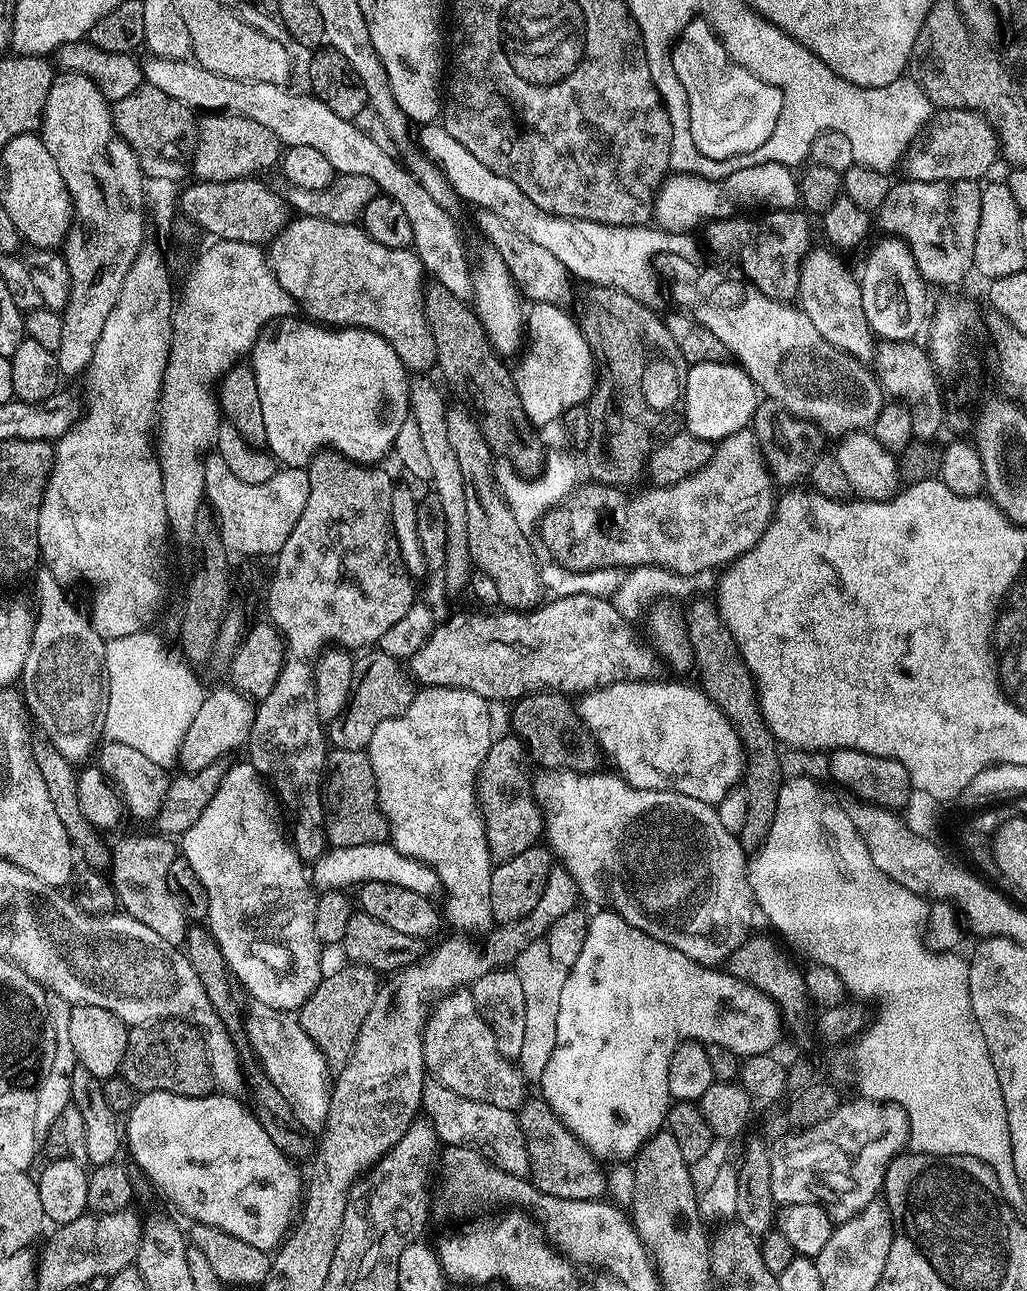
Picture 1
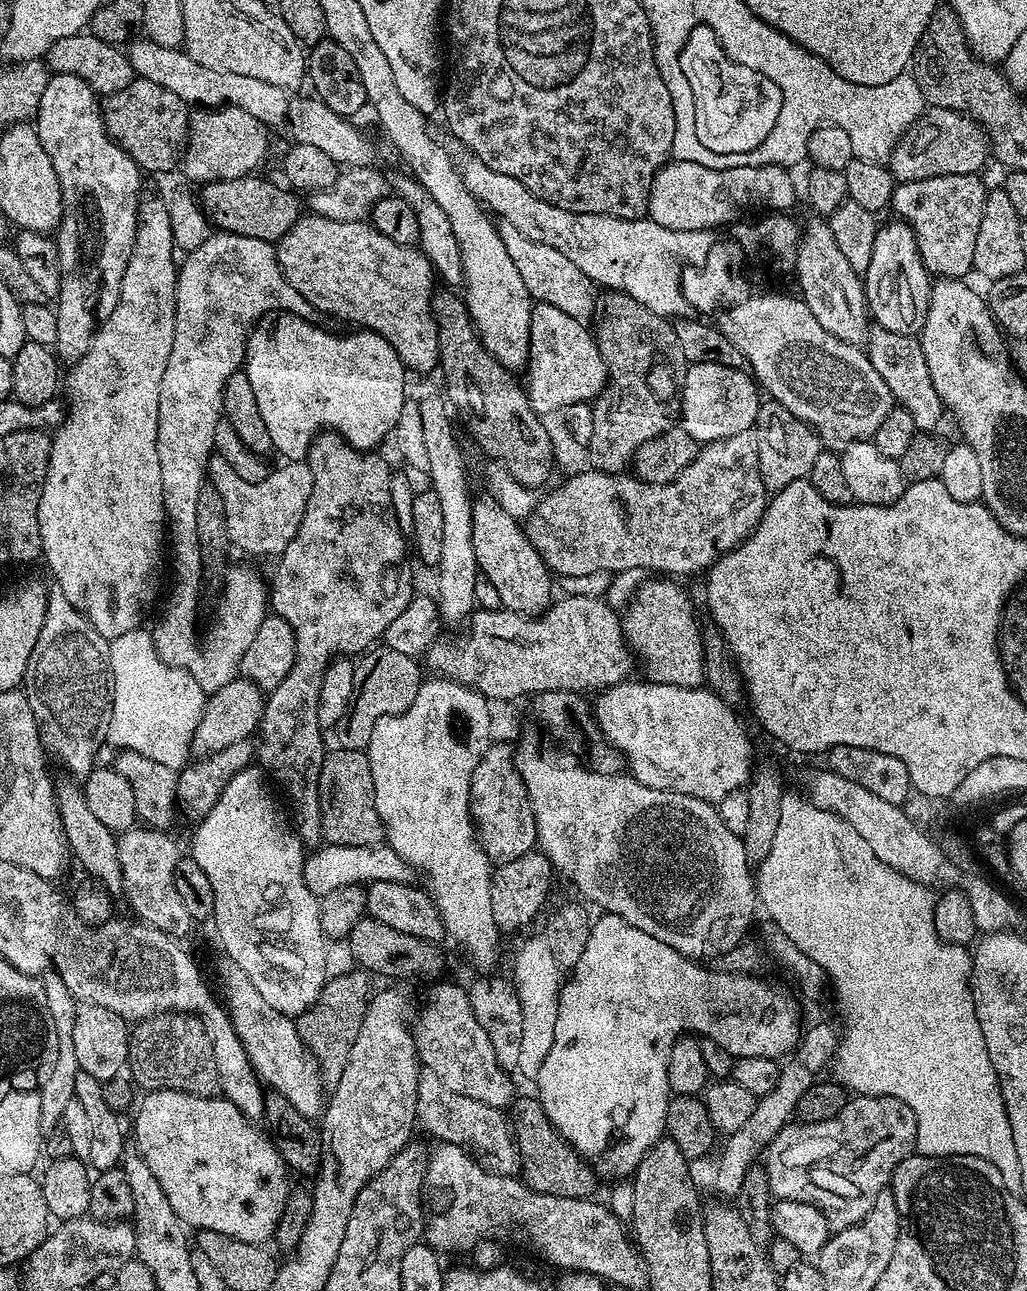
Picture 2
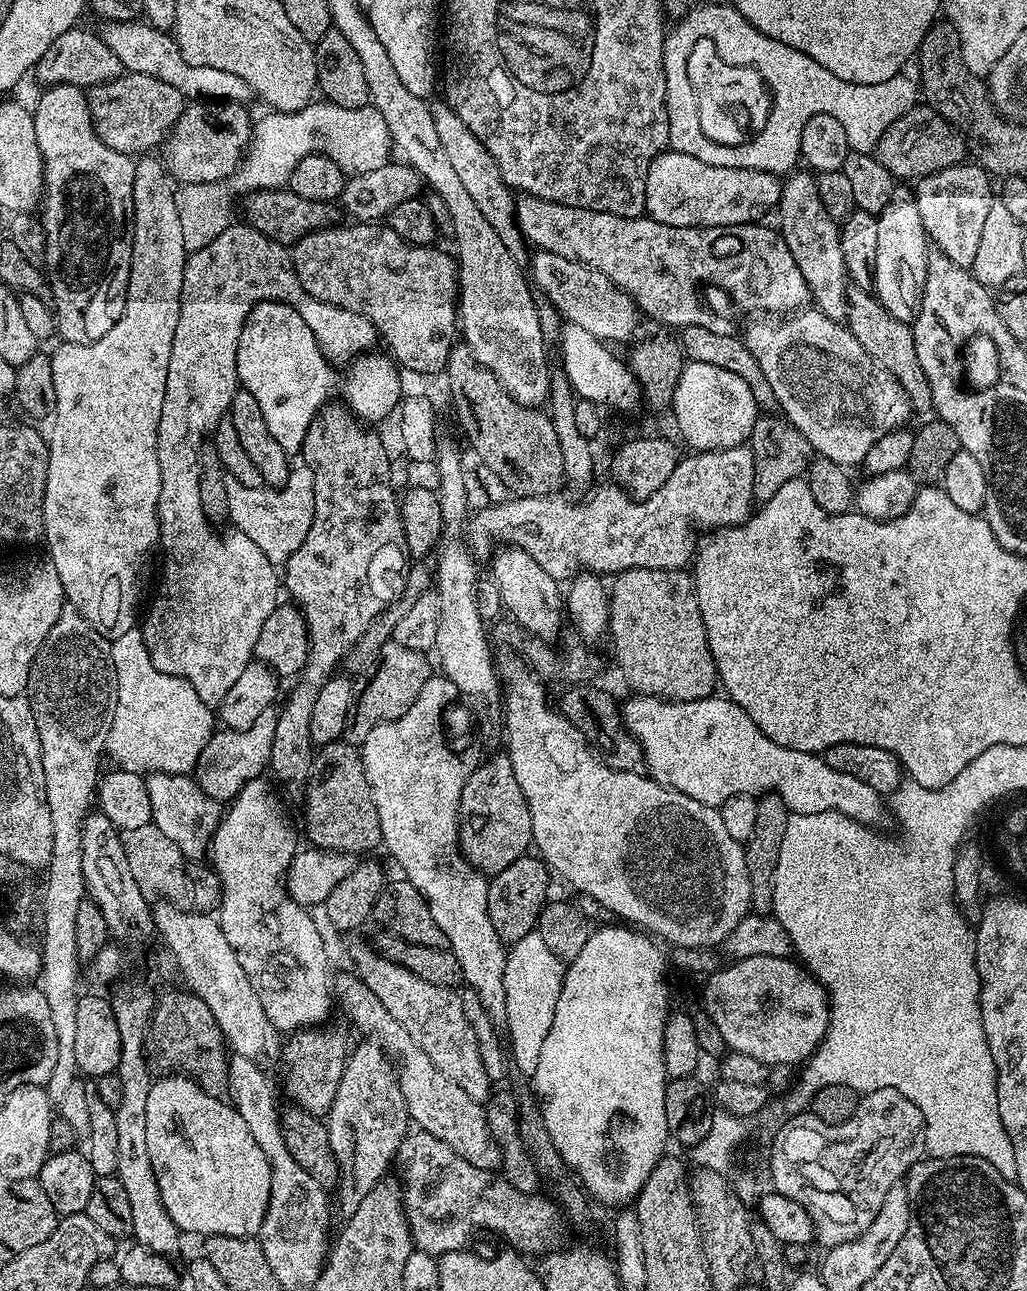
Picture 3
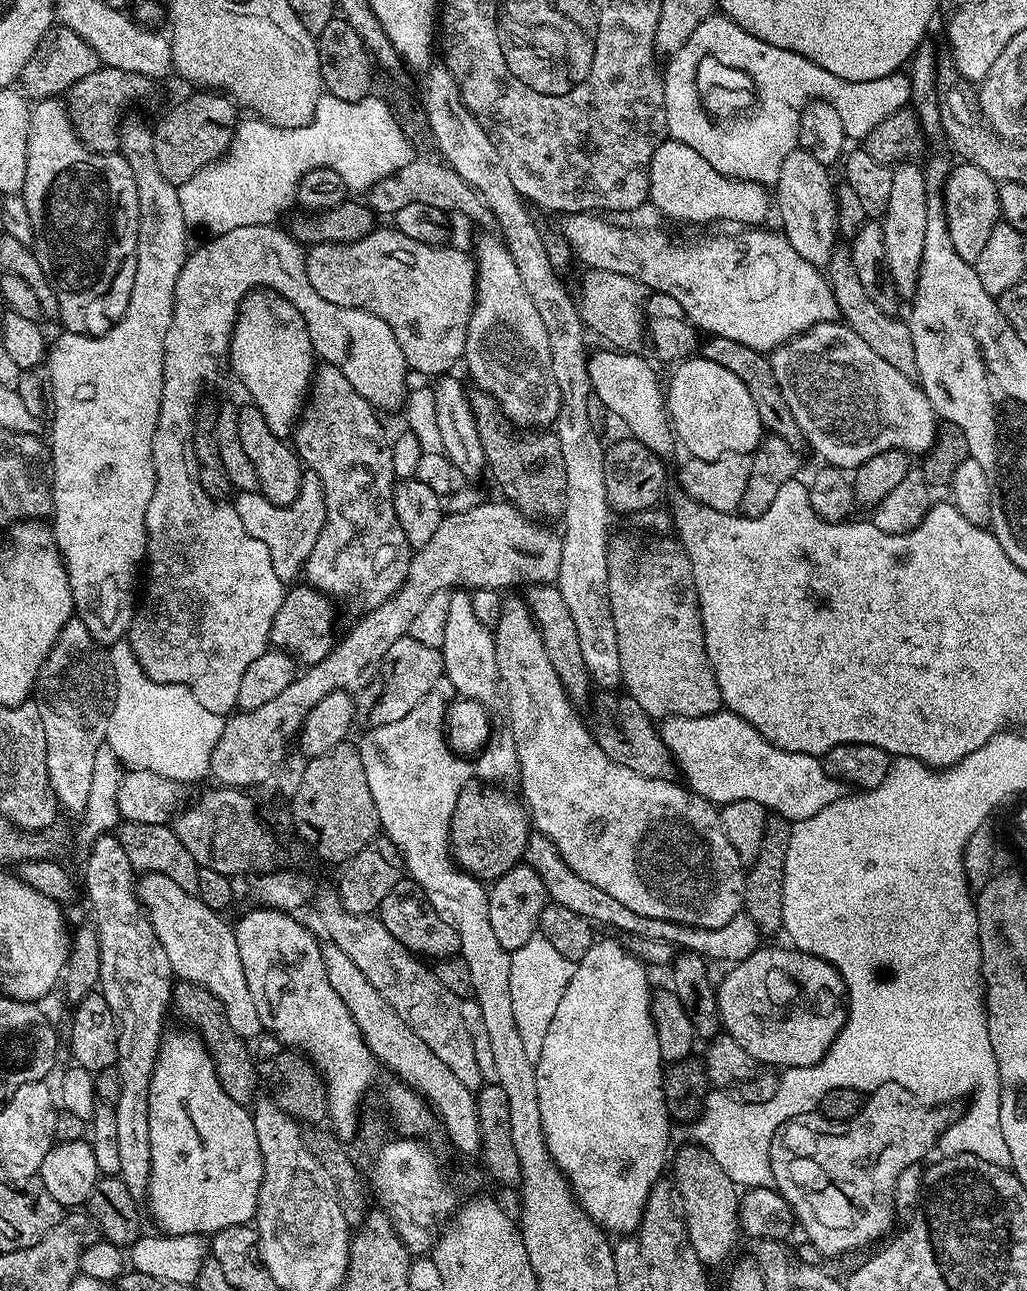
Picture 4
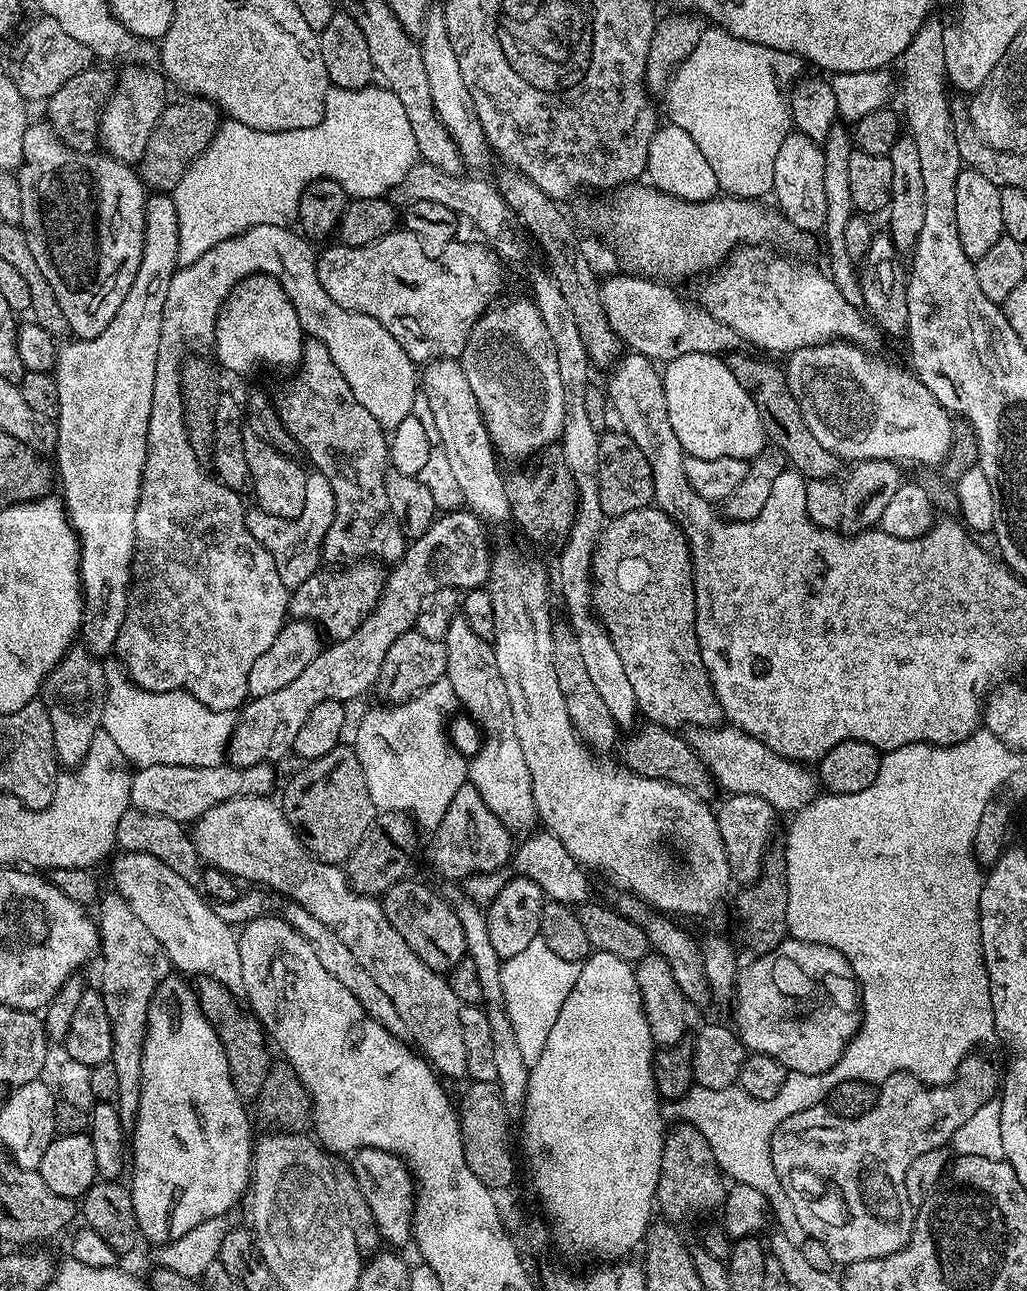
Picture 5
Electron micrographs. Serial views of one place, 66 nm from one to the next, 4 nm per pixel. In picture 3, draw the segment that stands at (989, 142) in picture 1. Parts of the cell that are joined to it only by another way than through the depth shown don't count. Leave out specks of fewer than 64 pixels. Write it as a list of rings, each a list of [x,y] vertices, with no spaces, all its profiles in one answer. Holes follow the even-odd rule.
[[[924,102],[917,103],[906,110],[906,114],[899,116],[888,127],[886,134],[882,134],[874,149],[875,158],[900,182],[915,182],[925,176],[933,176],[935,172],[946,170],[965,159],[965,137],[961,133],[959,136],[952,127],[953,121],[941,116],[935,108],[929,108]]]

